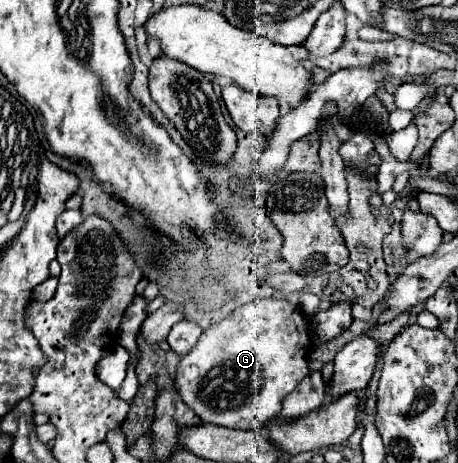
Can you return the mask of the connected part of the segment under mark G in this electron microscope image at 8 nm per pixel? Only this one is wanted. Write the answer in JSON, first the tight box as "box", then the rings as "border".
{"box":[175,298,313,430],"border":[[[263,298],[235,308],[227,318],[209,326],[195,348],[179,362],[175,384],[181,398],[201,416],[203,422],[237,430],[261,430],[261,426],[281,412],[285,396],[291,394],[309,374],[307,354],[313,344],[309,324],[311,322],[295,300]]]}

